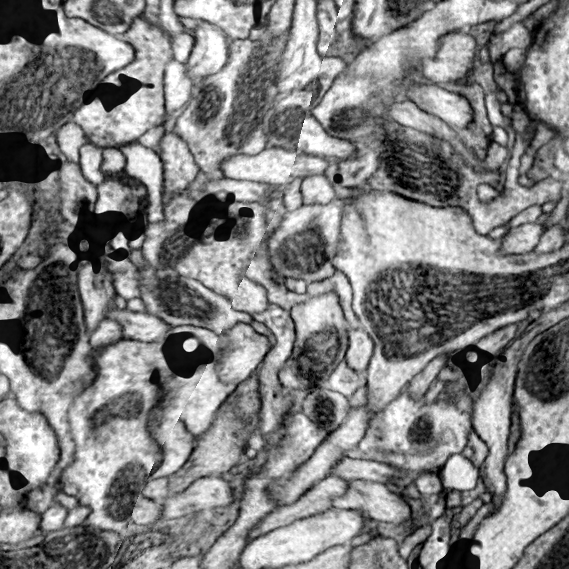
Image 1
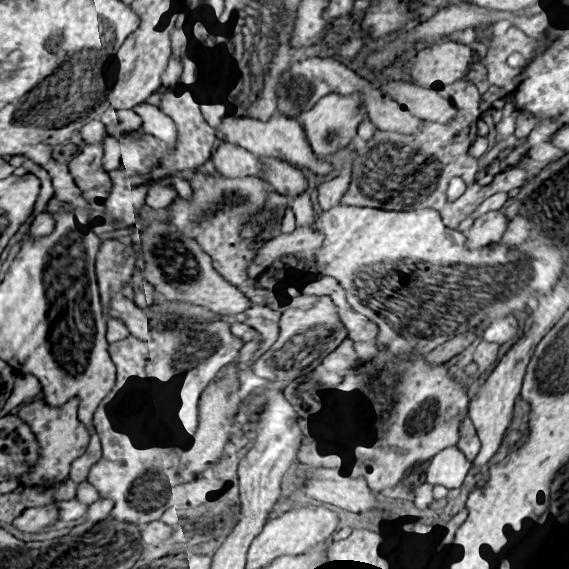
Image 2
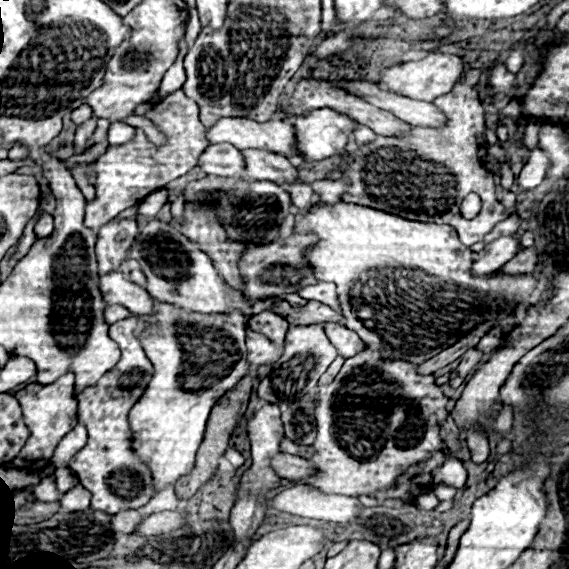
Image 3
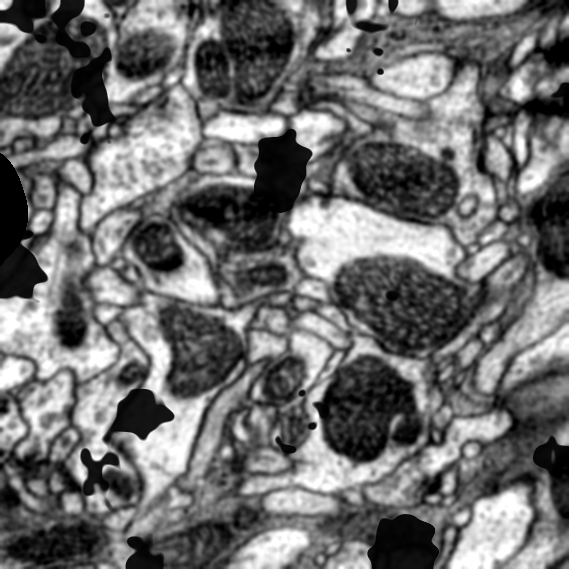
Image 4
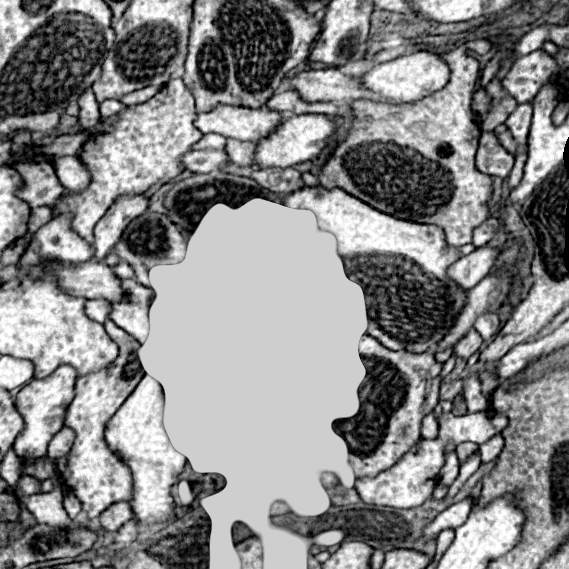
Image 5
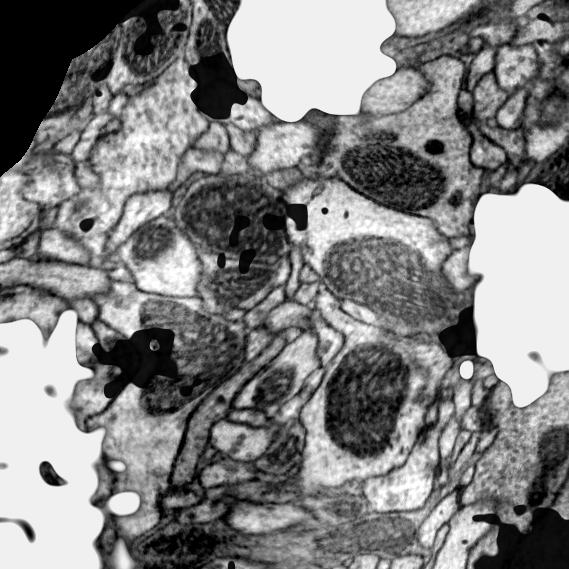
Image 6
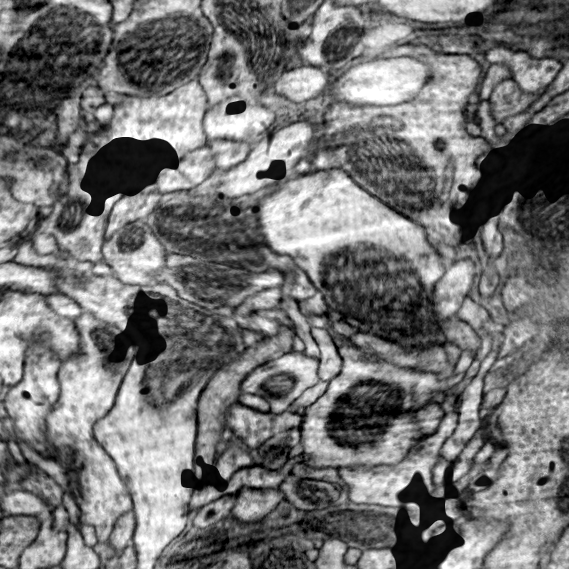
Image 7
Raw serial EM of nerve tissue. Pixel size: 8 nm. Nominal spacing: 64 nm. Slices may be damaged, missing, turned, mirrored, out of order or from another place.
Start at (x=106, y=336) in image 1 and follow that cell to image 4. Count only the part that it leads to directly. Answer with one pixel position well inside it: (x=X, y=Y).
(x=105, y=314)

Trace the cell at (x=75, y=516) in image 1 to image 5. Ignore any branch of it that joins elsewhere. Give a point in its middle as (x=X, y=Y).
(x=72, y=505)

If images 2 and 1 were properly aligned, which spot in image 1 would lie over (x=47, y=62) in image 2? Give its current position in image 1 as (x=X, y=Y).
(x=12, y=53)

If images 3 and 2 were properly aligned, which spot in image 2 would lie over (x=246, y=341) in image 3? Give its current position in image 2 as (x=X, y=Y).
(x=234, y=330)

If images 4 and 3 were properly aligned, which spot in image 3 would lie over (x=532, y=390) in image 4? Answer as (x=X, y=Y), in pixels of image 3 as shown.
(x=532, y=390)

